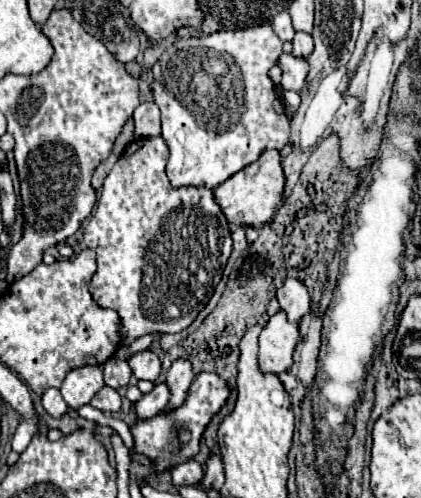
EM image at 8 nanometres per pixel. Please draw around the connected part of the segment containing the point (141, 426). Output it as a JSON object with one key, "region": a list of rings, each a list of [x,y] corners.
{"region":[[[200,372],[194,378],[182,406],[174,410],[164,410],[150,420],[136,420],[136,424],[130,428],[134,438],[134,452],[146,456],[152,462],[156,474],[164,470],[172,470],[178,464],[192,460],[200,450],[200,440],[206,426],[226,404],[228,396],[230,396],[230,388],[222,376],[218,376],[216,372]]]}

